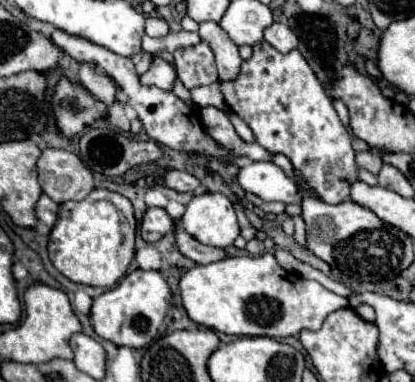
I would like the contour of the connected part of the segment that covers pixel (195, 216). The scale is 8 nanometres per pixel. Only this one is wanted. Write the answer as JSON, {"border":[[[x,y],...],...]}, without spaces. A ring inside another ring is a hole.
{"border":[[[222,193],[194,195],[182,217],[186,233],[204,245],[230,247],[240,235],[232,201]]]}

